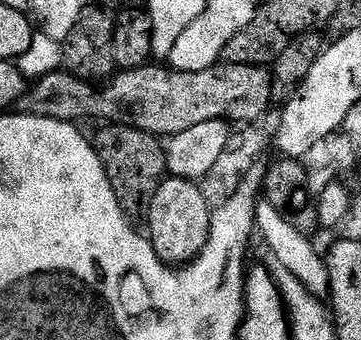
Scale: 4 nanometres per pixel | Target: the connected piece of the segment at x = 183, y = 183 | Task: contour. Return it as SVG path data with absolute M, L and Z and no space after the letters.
M167 177L159 185L151 205L147 208L149 231L147 238L153 244L155 253L170 265L184 265L193 262L207 245L211 233L213 211L209 199L200 191L192 179Z

